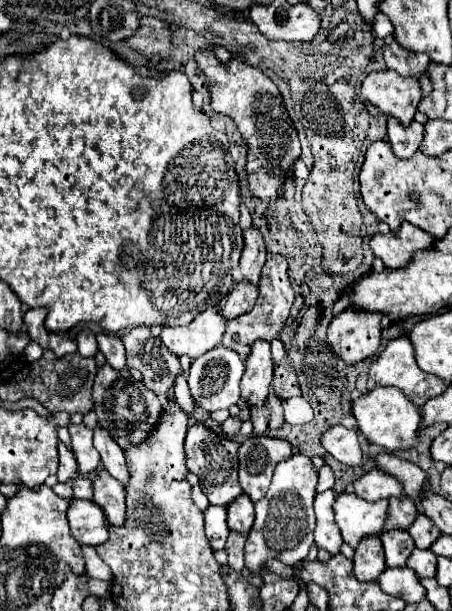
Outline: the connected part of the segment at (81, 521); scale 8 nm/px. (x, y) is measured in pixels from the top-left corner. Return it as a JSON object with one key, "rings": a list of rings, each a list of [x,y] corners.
{"rings":[[[73,498],[67,510],[67,520],[71,536],[75,536],[79,544],[97,546],[109,538],[109,522],[103,510],[91,500]]]}

